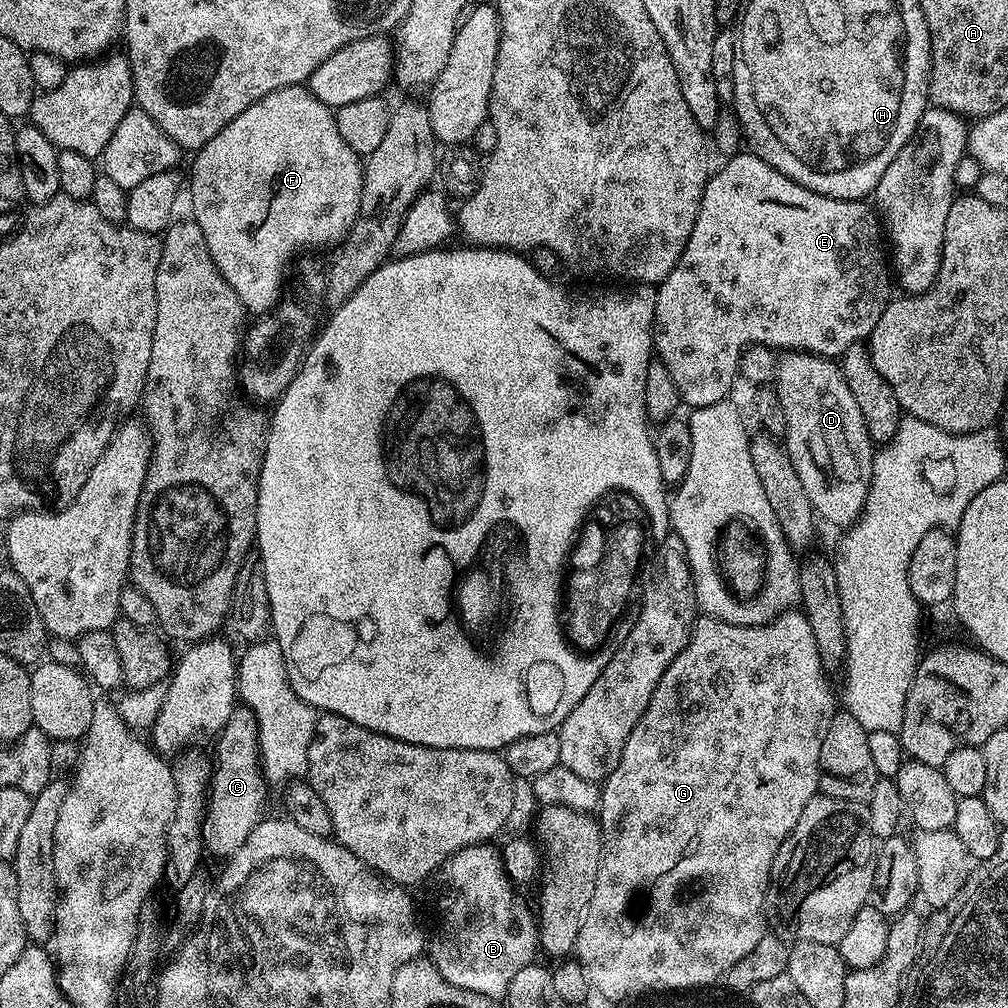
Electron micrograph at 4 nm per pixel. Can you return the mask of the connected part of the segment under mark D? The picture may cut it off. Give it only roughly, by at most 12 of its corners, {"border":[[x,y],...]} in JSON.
{"border":[[785,351],[782,440],[821,521],[851,526],[874,445],[839,363]]}

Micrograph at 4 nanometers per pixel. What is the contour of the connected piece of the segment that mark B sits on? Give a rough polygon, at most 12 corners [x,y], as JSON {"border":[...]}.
{"border":[[488,842],[439,868],[426,952],[503,1001],[537,959],[531,906]]}

